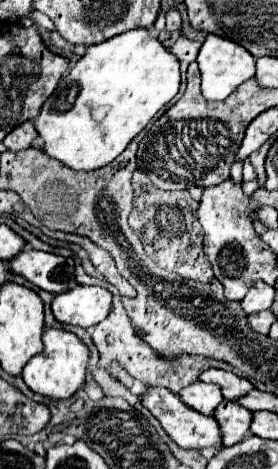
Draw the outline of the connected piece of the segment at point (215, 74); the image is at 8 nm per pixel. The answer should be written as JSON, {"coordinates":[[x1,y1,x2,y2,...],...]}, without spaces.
{"coordinates":[[209,34,207,40,203,42,197,62,199,62,199,70,201,70,201,78,203,78,201,90,207,100,227,98,239,84,243,84,245,80,255,76,255,58,243,46,239,46,227,38,215,36,215,34]]}

